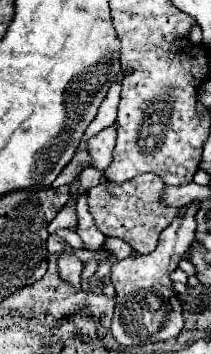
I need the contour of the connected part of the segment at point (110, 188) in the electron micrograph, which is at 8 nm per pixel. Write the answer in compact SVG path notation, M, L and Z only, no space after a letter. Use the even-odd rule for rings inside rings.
M142 174L124 184L102 182L96 188L88 190L88 206L90 214L96 222L96 228L104 236L118 236L128 242L138 254L152 252L158 243L160 232L182 212L182 208L174 208L162 202L164 182L156 174Z

